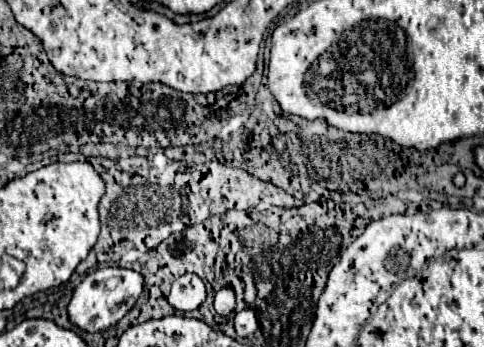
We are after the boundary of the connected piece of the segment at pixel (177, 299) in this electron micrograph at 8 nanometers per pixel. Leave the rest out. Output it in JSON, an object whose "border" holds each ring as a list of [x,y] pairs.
{"border":[[[183,274],[171,286],[169,304],[181,312],[189,312],[201,306],[205,300],[205,284],[197,274]]]}

